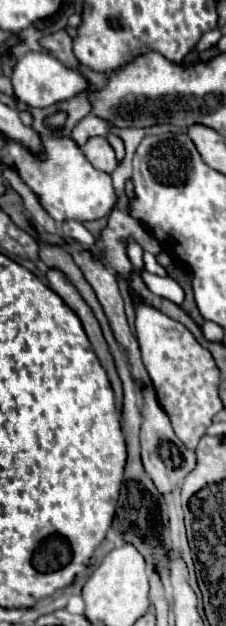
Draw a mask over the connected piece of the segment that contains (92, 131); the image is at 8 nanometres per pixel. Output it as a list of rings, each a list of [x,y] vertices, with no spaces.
[[[86,115],[72,131],[72,139],[82,147],[90,137],[94,136],[106,136],[108,131],[112,129],[112,123],[96,117],[96,115]]]

